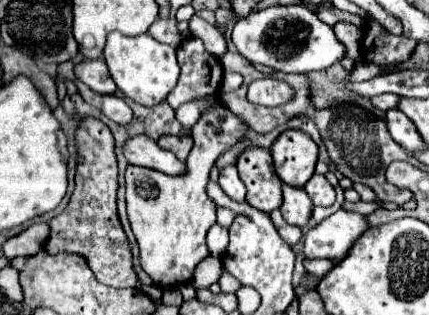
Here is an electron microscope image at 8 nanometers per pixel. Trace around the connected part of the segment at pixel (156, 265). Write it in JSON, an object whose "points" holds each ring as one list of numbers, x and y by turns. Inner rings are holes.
{"points":[[219,105,215,109,205,111,203,117,193,127,195,145,187,157,187,173,185,175,169,177,165,173,145,169,145,167,133,167,133,165,127,167,127,173,125,173,127,215,129,215,133,235,135,235,137,245,139,245,141,269,153,279,155,285,159,285,163,289,173,289,173,287,189,283,193,279,193,269,197,267,197,263,203,261,205,257,209,257,205,235,207,235,209,227,215,223,215,203,207,197,207,191,205,191,207,181,209,181,209,171,215,165,217,157,243,137,245,129,247,129,247,125,243,121,239,121,237,115,229,113,229,109]]}

